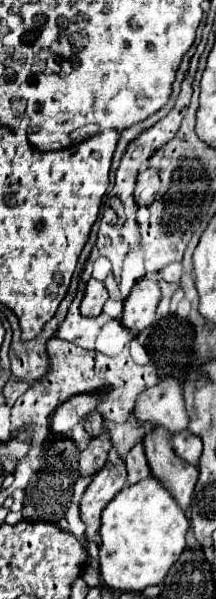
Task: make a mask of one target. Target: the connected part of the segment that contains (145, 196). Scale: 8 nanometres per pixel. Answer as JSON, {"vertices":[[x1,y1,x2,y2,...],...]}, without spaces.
{"vertices":[[146,169,138,175,138,181,136,181,136,191,134,191,134,197,136,197,136,203,138,205,150,205,156,197,160,189,160,177,158,177,158,171,156,169]]}

